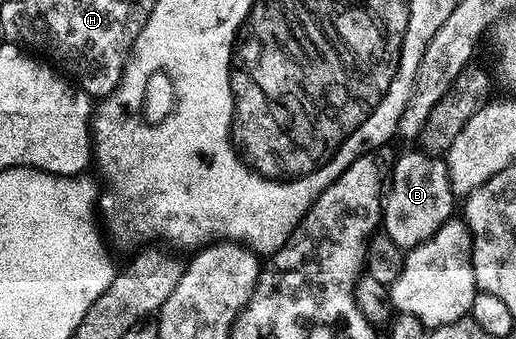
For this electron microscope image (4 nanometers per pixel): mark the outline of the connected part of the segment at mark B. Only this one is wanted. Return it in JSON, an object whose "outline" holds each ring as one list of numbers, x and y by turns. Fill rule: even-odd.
{"outline":[[422,149,410,151,395,161,394,172,388,175,388,186,385,188,382,200,381,230,401,249,415,247,428,241,444,224,450,222,455,214,454,202,456,202,456,196,450,187,445,158,437,154,429,154]]}

